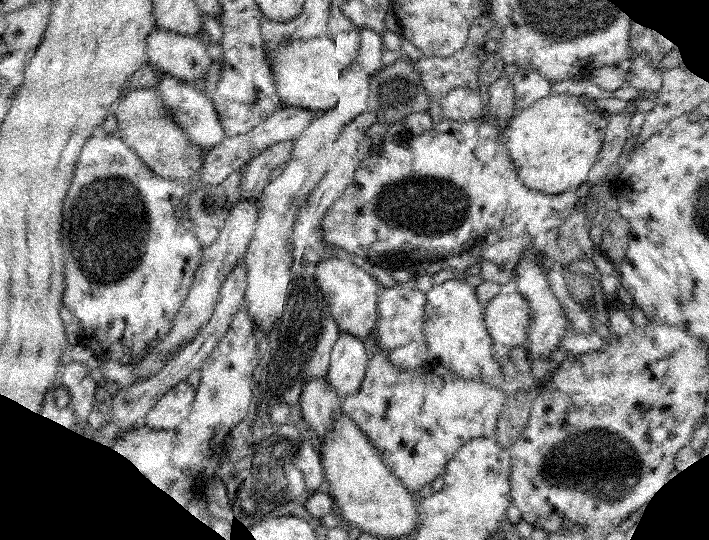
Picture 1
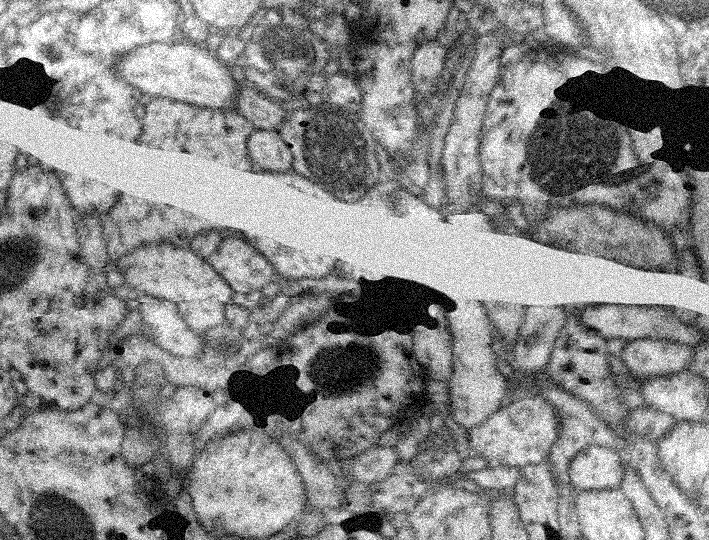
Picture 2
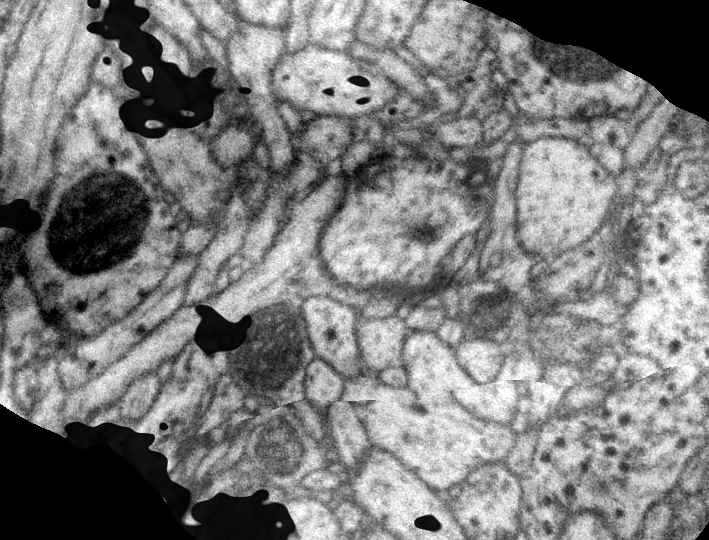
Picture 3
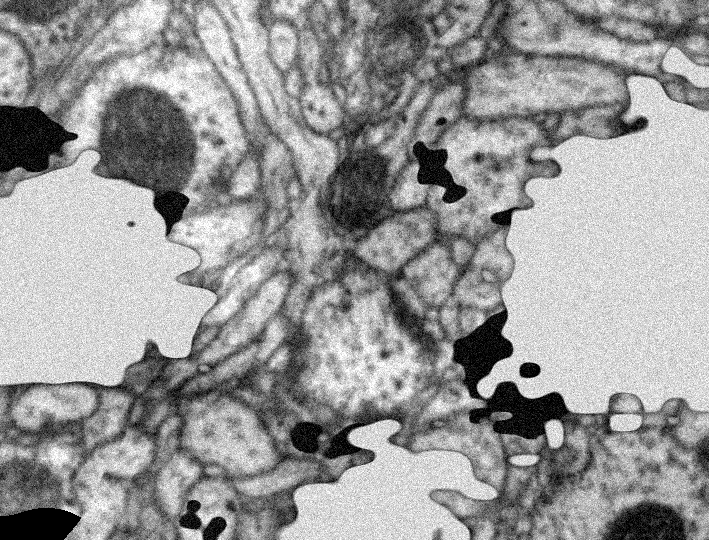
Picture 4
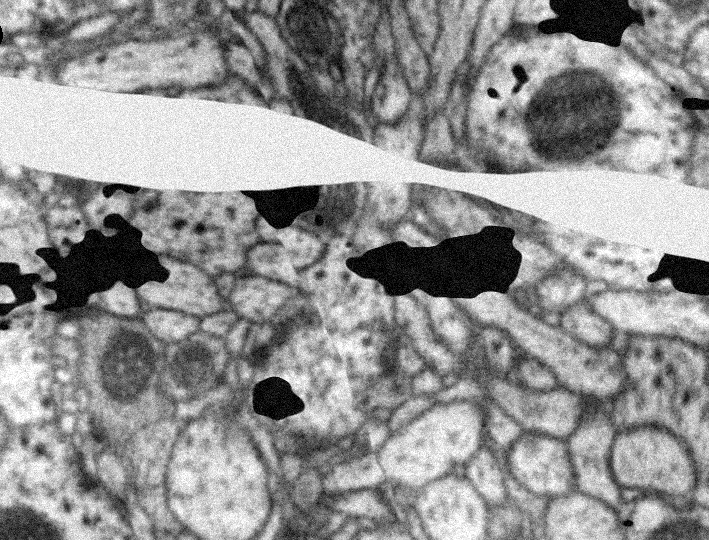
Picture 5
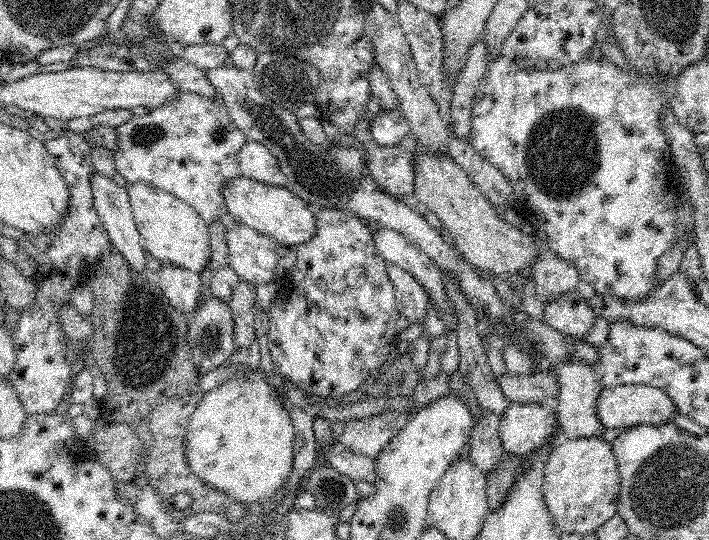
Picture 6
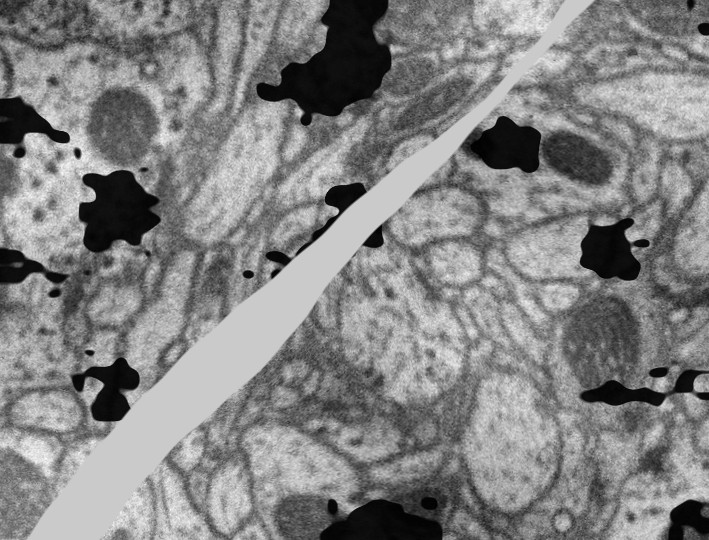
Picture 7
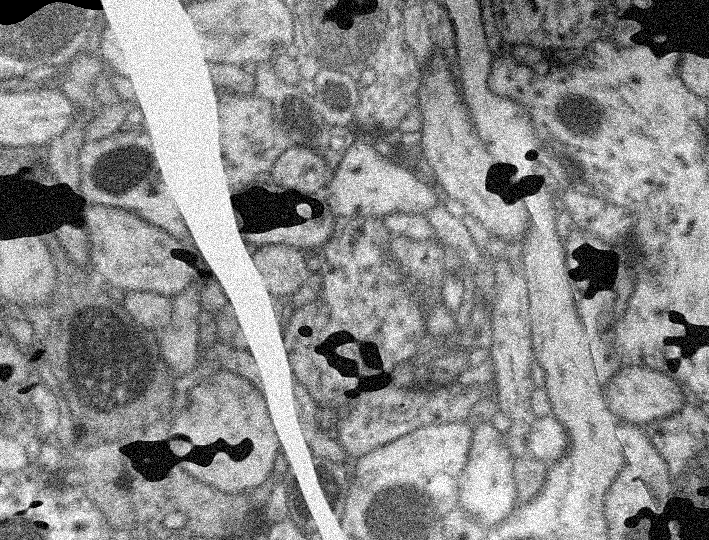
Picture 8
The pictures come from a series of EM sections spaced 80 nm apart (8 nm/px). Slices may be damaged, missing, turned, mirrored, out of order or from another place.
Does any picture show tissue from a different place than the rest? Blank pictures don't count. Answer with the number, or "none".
none

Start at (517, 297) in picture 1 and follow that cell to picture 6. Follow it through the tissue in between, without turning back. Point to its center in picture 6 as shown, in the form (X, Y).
(182, 288)

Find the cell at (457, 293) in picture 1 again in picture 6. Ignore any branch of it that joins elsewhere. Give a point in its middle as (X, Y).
(171, 229)

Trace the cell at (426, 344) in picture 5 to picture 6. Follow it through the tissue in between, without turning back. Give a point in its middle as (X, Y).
(412, 299)

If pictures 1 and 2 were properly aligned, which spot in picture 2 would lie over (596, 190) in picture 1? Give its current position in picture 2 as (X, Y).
(172, 478)

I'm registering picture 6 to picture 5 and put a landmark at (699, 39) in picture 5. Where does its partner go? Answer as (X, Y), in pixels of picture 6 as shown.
(695, 78)

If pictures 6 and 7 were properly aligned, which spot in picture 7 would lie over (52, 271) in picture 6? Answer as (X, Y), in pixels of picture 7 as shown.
(697, 296)

